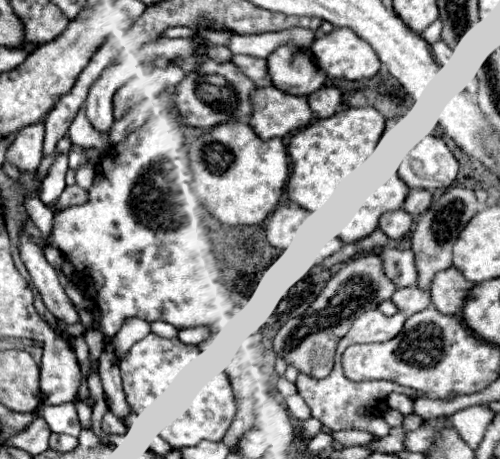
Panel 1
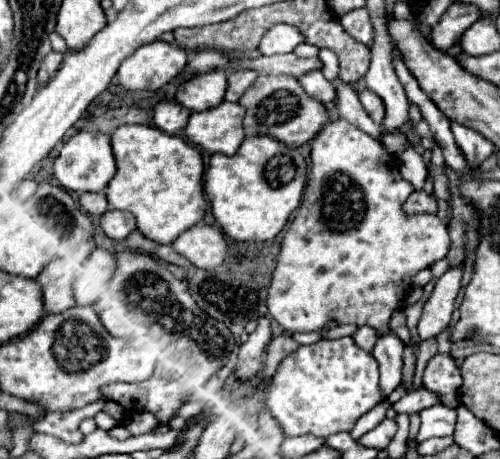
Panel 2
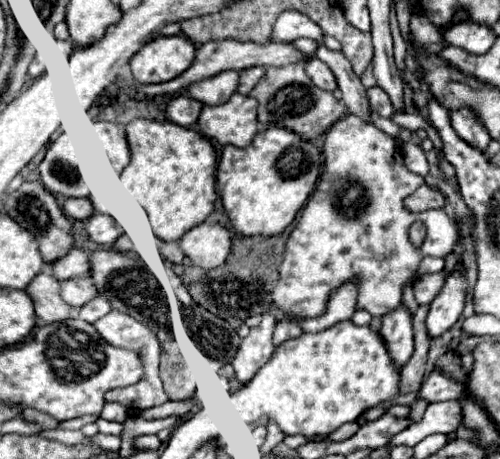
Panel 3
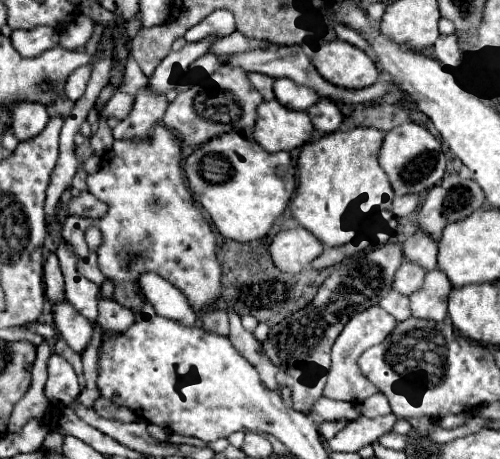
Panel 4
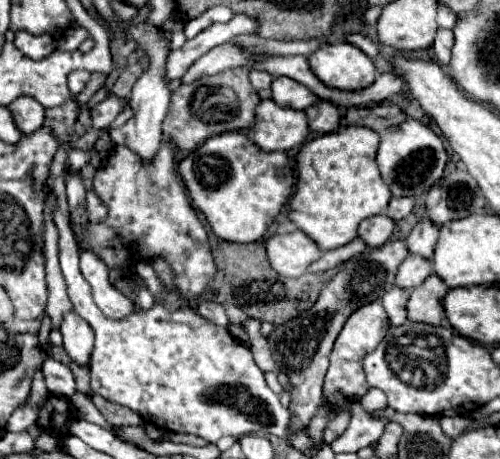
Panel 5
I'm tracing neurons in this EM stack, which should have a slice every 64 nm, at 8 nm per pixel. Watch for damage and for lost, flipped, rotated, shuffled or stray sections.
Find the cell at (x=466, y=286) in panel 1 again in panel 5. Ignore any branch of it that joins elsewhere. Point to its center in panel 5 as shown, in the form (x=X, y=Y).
(x=425, y=304)

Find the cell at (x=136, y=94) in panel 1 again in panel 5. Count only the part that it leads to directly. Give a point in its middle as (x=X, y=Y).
(x=107, y=111)

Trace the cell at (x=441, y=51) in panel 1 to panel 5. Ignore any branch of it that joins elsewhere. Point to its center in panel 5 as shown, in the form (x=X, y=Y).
(x=444, y=44)

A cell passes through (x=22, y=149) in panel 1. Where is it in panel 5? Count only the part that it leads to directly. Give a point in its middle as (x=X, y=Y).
(x=29, y=116)

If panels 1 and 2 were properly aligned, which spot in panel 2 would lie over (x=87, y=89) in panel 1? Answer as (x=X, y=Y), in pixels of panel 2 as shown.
(x=408, y=96)

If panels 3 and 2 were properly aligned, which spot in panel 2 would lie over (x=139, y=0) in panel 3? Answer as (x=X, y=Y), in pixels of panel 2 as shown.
(x=133, y=6)

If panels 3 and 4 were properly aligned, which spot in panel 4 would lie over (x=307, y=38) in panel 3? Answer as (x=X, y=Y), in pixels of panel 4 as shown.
(x=205, y=43)

